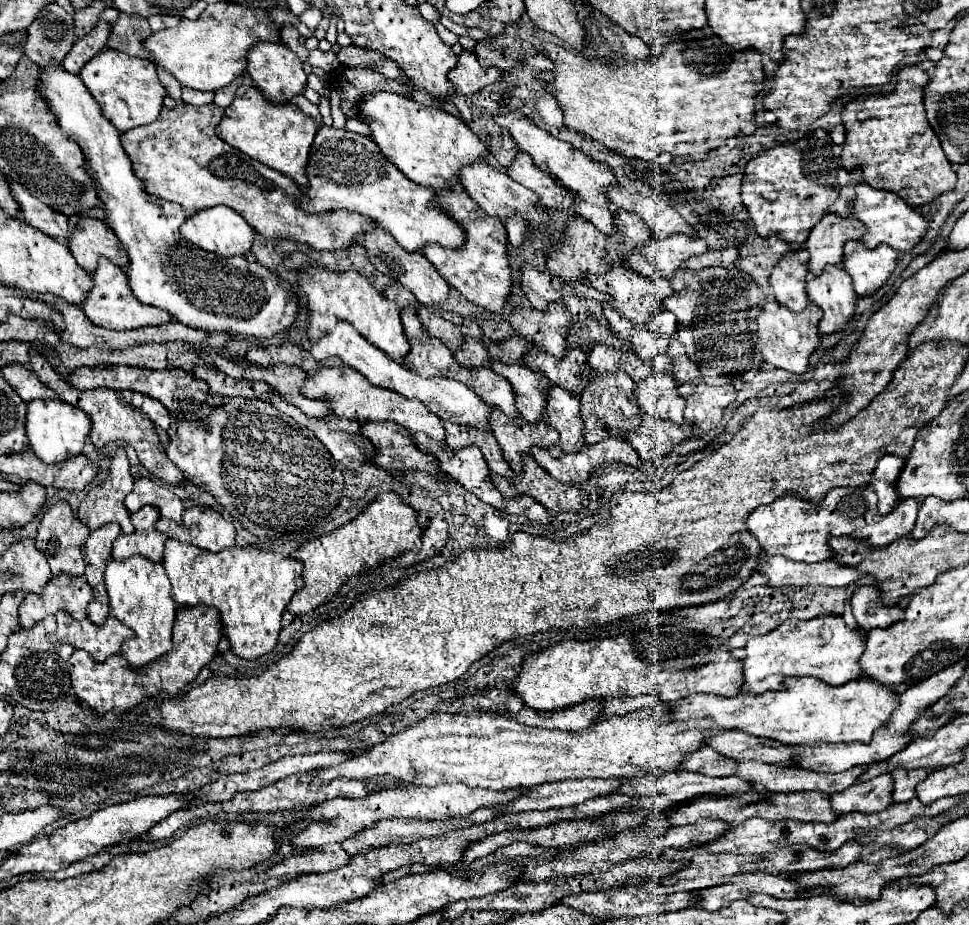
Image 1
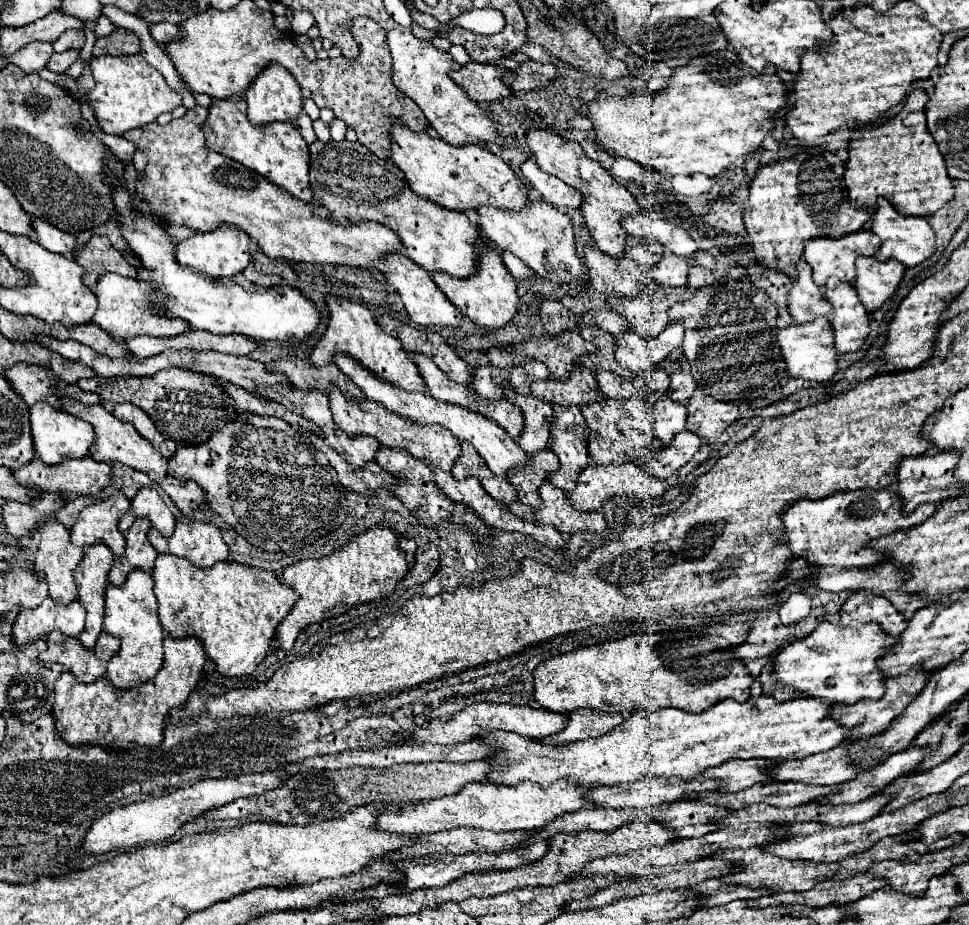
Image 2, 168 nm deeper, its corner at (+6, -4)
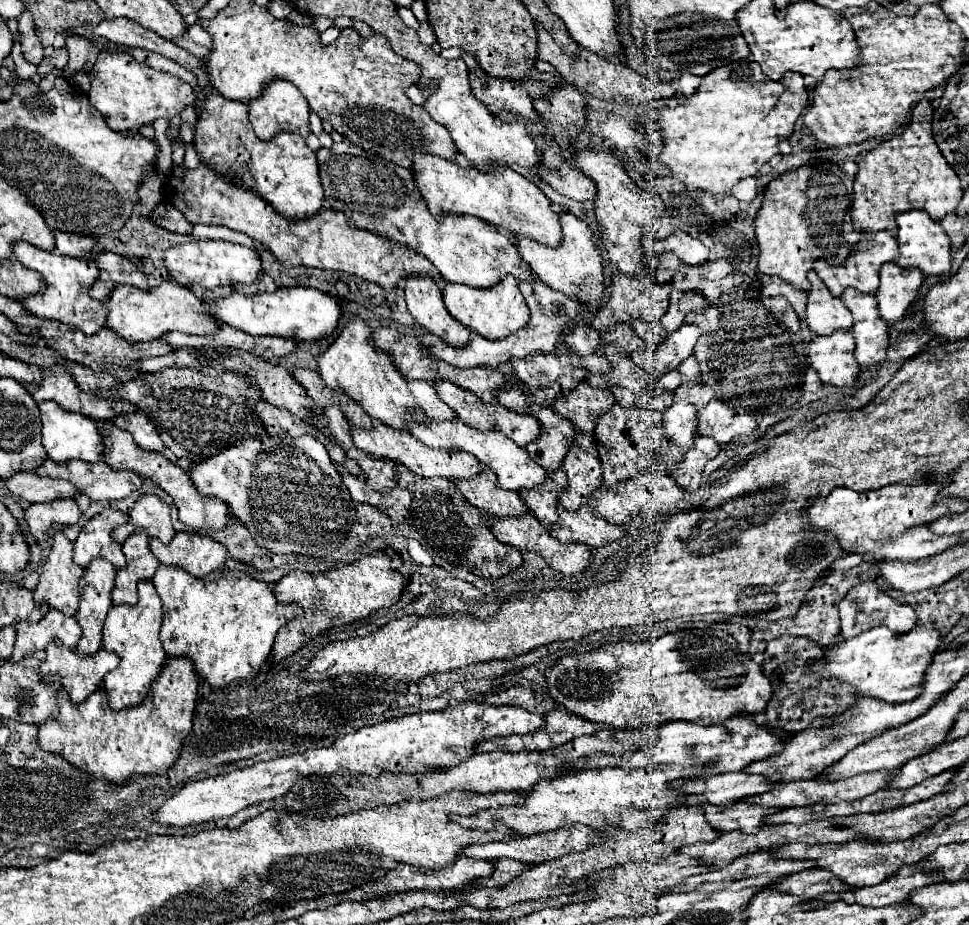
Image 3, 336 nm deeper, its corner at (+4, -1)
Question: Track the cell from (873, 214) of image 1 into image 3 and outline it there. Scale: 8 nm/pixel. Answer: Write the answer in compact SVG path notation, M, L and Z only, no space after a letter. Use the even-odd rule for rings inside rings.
M905 211L905 213L895 215L895 221L897 221L897 229L895 229L897 243L899 243L901 253L905 253L895 261L895 263L899 263L899 267L917 267L923 271L923 275L949 273L951 243L949 243L949 237L945 235L945 231L941 229L939 221L931 219L925 211Z

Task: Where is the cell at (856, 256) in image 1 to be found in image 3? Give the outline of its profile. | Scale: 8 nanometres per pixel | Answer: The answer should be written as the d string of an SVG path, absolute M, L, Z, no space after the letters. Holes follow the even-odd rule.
M883 263L879 271L879 289L875 291L877 309L887 323L899 321L907 307L917 297L917 289L923 281L919 269L899 269L897 263Z

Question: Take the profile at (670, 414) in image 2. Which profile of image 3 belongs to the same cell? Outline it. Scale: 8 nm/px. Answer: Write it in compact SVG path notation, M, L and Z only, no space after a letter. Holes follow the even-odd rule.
M675 401L663 413L665 437L683 451L693 447L693 439L695 439L693 435L697 429L695 413L697 413L695 405L687 403L687 401Z

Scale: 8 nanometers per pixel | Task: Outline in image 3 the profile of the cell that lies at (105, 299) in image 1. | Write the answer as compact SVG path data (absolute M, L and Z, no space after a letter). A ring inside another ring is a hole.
M164 280L153 289L139 291L137 287L115 287L107 299L107 327L117 335L135 341L153 341L169 331L181 331L189 335L213 335L219 329L219 323L207 313L201 299L197 299L187 287L177 285L175 281Z

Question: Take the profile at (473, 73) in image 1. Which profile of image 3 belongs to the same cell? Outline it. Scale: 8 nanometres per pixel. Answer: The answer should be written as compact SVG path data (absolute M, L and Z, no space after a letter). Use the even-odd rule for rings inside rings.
M479 67L469 71L469 81L471 81L471 91L473 95L491 111L513 111L519 113L525 119L537 121L537 111L533 109L531 97L525 91L523 83L519 81L509 81L509 79L495 79L481 71Z

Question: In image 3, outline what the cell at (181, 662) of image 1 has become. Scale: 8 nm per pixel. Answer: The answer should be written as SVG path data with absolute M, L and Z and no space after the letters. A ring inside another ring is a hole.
M171 657L153 683L151 695L137 707L115 711L109 707L103 689L93 691L83 703L71 703L67 693L57 693L59 719L39 725L39 745L45 751L59 753L69 763L87 769L95 777L123 783L135 773L165 773L181 753L181 743L191 731L199 677L189 657Z

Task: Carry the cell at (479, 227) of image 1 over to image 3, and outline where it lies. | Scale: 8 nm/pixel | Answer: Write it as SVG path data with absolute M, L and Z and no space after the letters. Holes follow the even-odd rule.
M507 275L507 279L501 279L499 285L495 283L495 287L487 287L487 289L445 283L443 299L445 299L447 311L457 321L461 321L463 325L467 325L469 329L477 331L479 335L483 335L487 339L503 339L503 337L511 335L513 331L525 327L529 321L529 309L525 305L521 291L517 289L513 275Z

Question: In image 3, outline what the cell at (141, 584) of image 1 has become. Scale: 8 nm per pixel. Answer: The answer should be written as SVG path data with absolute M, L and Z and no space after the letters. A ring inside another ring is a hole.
M141 579L137 589L139 589L139 601L135 605L125 605L125 603L113 605L103 625L103 647L115 651L121 657L119 665L105 675L105 683L103 683L103 689L109 695L109 705L117 711L125 707L135 707L147 697L151 683L155 681L159 669L167 659L163 645L159 641L161 599L153 583L147 579Z

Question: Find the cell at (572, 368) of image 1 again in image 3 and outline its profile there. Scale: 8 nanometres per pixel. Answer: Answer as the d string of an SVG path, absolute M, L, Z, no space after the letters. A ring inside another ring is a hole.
M581 381L573 391L561 393L559 399L555 399L555 403L551 403L551 407L559 415L563 415L571 423L575 423L583 433L593 435L595 419L599 415L607 413L613 407L613 403L615 403L615 397L613 397L611 389L589 387L587 381Z

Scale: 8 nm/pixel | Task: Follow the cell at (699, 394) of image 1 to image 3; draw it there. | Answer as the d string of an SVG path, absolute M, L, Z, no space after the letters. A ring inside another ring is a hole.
M719 399L709 401L697 411L697 433L713 437L719 445L725 445L741 435L751 435L757 425L755 415L741 415Z

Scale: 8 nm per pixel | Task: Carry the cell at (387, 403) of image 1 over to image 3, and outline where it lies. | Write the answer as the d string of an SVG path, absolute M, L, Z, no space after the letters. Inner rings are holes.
M375 423L371 429L355 427L351 425L351 437L355 439L355 447L359 447L365 453L371 453L375 457L387 457L397 463L403 463L407 469L411 469L417 475L423 477L447 477L447 479L469 479L481 471L479 461L473 455L467 455L467 451L435 451L415 439L409 431L395 431L383 423Z

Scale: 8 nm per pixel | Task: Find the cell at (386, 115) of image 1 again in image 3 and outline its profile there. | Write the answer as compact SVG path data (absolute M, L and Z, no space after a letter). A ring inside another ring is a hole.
M419 153L413 159L411 171L417 189L433 215L473 215L491 225L499 225L509 233L521 233L545 245L557 245L561 241L561 227L557 213L551 209L551 201L535 183L513 169L497 165L489 171L481 171L475 167L461 167L457 161L449 161L439 155Z

